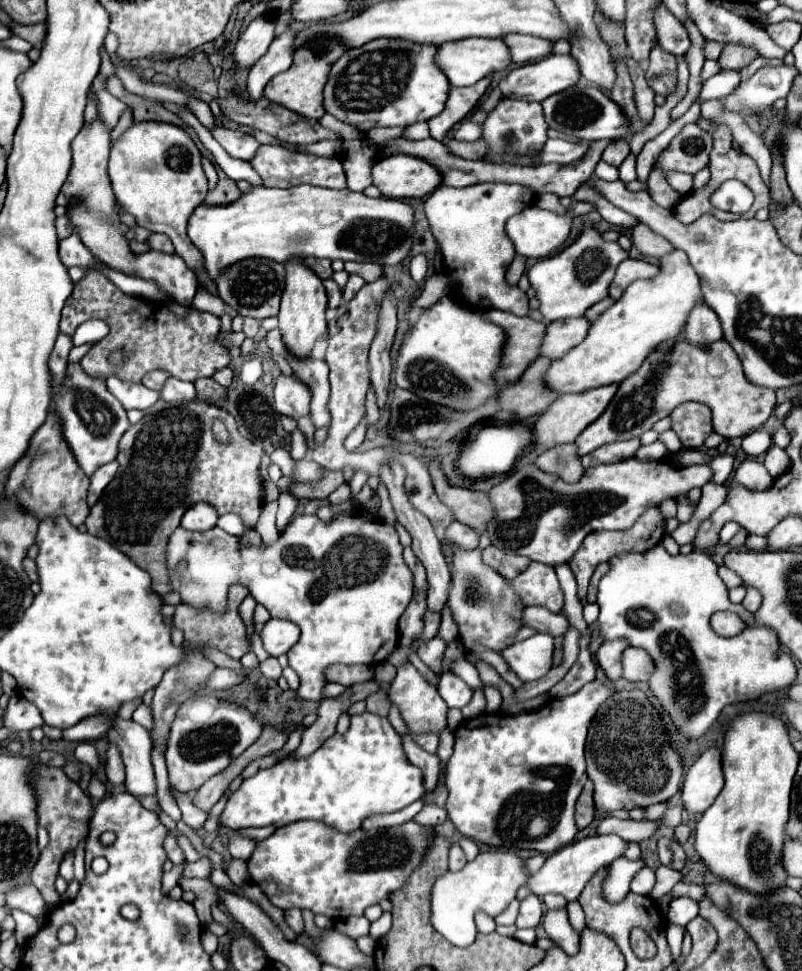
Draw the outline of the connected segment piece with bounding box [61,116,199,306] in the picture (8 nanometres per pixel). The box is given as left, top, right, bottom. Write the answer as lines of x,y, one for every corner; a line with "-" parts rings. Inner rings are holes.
97,116
93,122
85,124
83,130
75,136
73,140
73,168
69,172
67,182
63,184
61,192
77,202
75,206
67,206
67,218
71,220
73,230
79,234
81,242
107,266
133,274
145,280
155,280
159,288
169,294
177,304
191,306
191,300
199,288
195,274
185,266
183,259
174,254
165,254
159,251
149,250
141,254
133,254
129,248
129,240
125,238
121,230
121,214
123,210
119,208
109,176
107,176
107,158
109,158
109,148
111,148
111,128

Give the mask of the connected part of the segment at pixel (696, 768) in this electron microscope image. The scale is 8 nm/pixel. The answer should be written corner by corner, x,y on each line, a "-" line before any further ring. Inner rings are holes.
709,748
685,774
681,796
683,804
693,814
703,814
709,804
713,804
715,796
723,788
723,766
721,766
721,750

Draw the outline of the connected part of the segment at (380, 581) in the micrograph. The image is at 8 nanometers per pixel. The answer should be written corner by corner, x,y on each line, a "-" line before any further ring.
359,508
337,514
329,522
319,520
315,514
297,516
289,522
279,540
273,546
265,546
265,550
259,546
241,548
239,538
221,528
189,532
179,526
171,534
167,546
167,568
173,590
179,592
181,600
187,604
197,608
209,606
215,612
223,612
227,606
227,588
231,584
243,584
249,588
251,596
269,610
271,618
295,622
301,628
301,638
287,652
287,658
289,666
301,678
301,688
297,694
303,700
315,702
325,698
323,688
329,682
325,670
331,664
377,666
387,662
387,656
391,656
391,652
397,648
399,618
413,596
413,574
411,570
407,572
407,564
403,562
403,546
395,528
379,518
365,516
365,512

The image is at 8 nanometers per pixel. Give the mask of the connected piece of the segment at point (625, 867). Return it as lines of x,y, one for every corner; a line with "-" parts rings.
621,858
621,860
613,862
603,878
603,898
607,898
609,904
617,904
619,900
623,900
629,894
631,878
643,866
645,866
643,860
631,862
627,858

